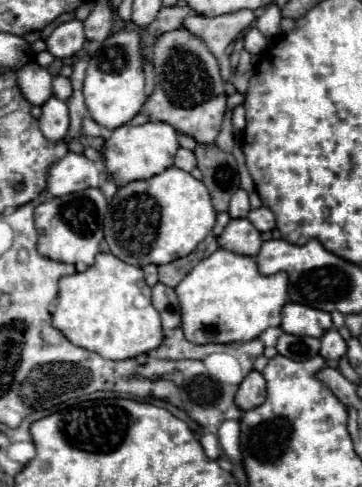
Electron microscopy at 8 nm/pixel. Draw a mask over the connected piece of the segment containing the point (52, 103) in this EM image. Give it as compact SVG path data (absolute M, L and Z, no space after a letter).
M50 97L42 105L42 115L40 115L40 129L48 141L60 141L68 133L68 105L66 101L60 101L58 97Z

